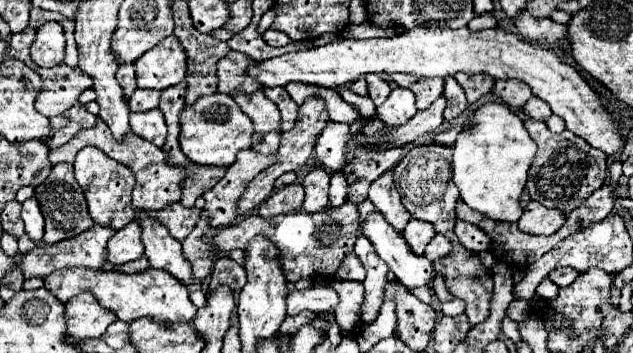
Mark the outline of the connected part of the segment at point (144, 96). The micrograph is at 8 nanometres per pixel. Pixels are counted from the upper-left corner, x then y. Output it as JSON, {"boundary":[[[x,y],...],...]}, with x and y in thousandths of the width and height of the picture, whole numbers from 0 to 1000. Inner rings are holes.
{"boundary":[[[216,252],[207,275],[204,275],[204,309],[207,314],[235,314],[245,309],[251,297],[251,258],[242,252]]]}

